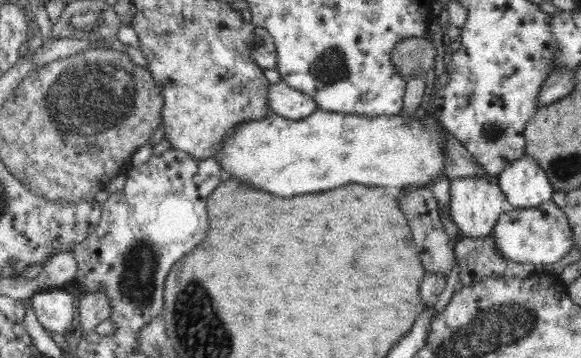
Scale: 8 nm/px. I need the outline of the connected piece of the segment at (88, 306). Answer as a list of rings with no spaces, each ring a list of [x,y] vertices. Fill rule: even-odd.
[[[103,291],[87,293],[80,299],[78,305],[78,327],[76,336],[83,332],[90,332],[101,323],[108,323],[111,305],[108,296]]]

